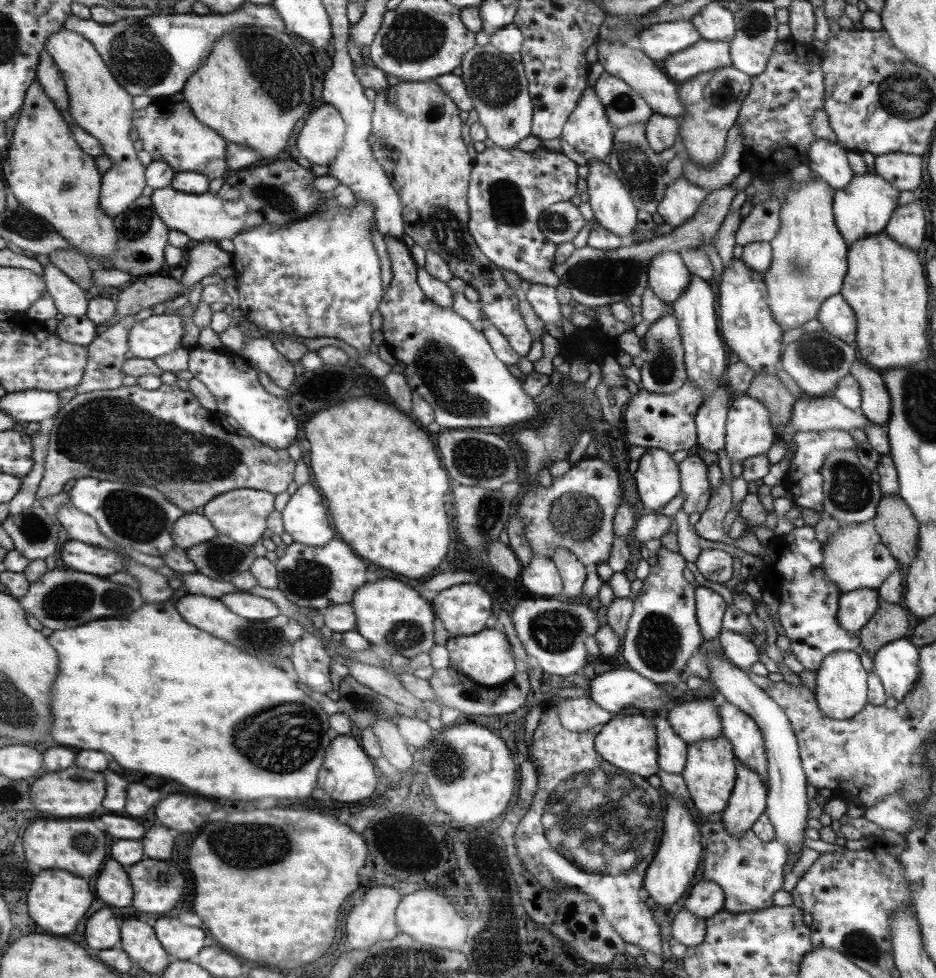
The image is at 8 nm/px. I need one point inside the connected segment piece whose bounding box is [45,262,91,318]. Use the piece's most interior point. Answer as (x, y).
(71, 299)

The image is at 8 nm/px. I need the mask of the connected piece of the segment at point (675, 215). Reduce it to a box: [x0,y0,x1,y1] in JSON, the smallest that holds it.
[657,176,708,229]

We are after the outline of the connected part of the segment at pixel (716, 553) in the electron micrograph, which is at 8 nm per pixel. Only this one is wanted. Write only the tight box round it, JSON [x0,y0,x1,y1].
[695,549,732,583]

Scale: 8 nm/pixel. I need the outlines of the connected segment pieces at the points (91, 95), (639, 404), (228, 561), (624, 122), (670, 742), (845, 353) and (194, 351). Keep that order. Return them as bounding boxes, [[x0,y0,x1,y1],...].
[[47,27,147,219],[620,379,703,453],[184,535,256,582],[595,71,654,130],[648,714,687,774],[782,332,859,397],[189,346,298,450]]

